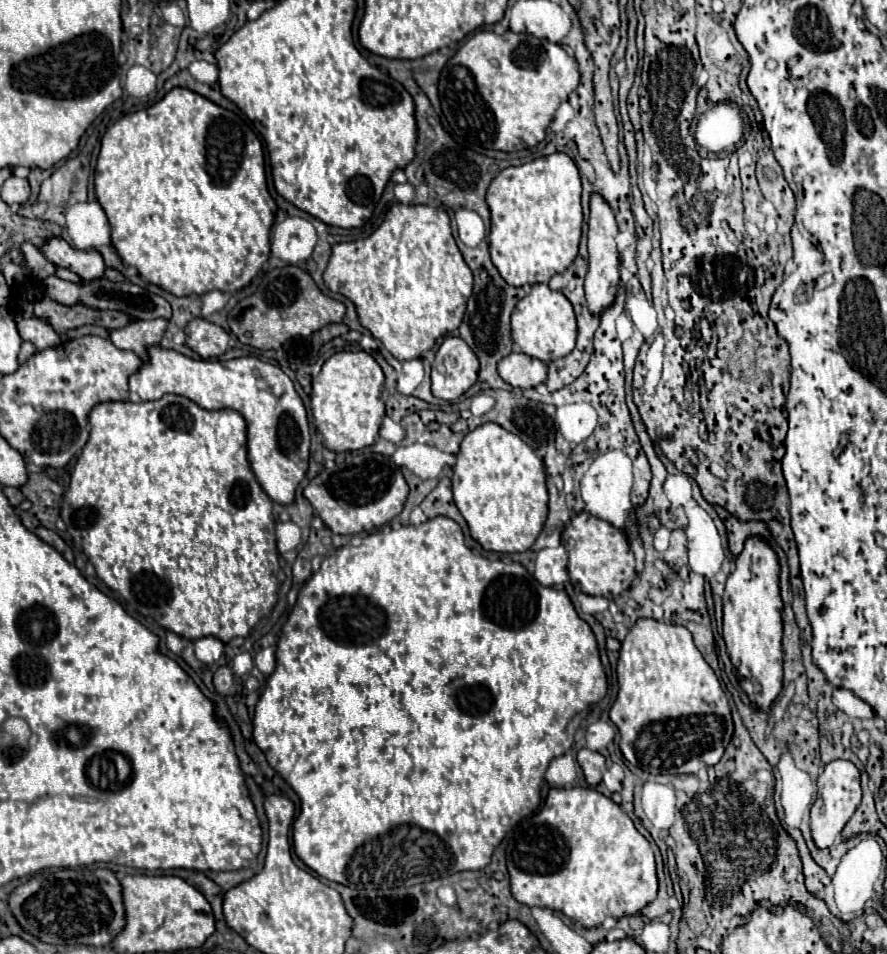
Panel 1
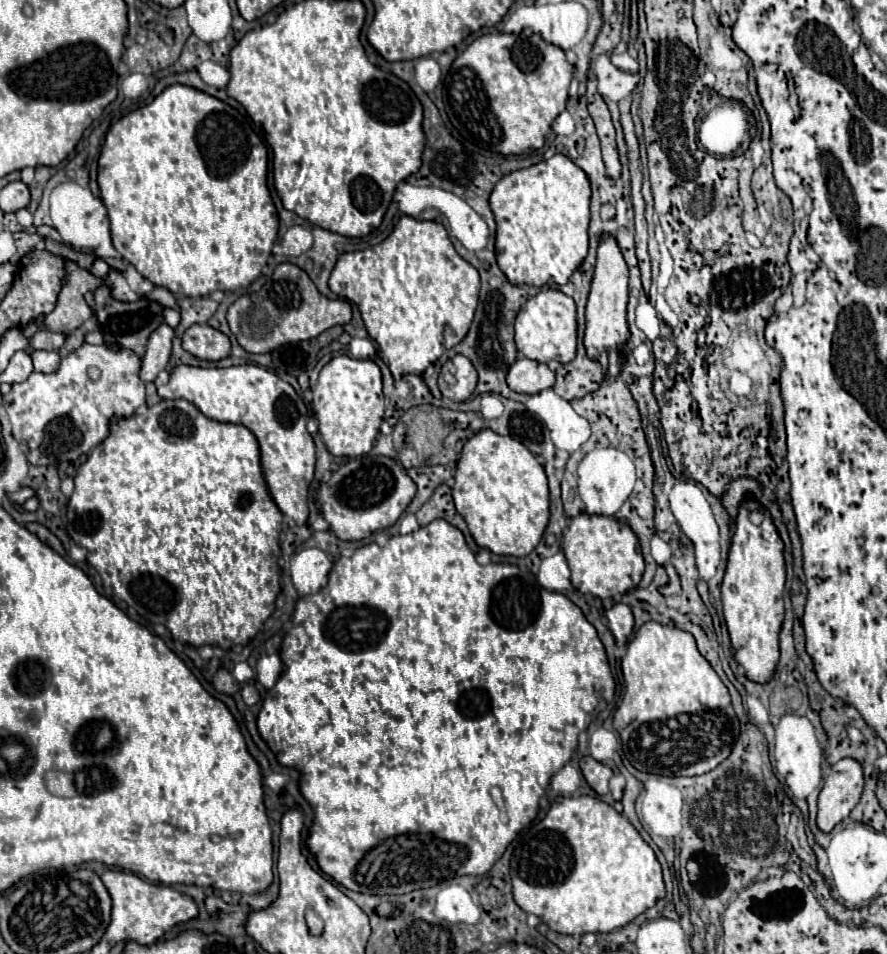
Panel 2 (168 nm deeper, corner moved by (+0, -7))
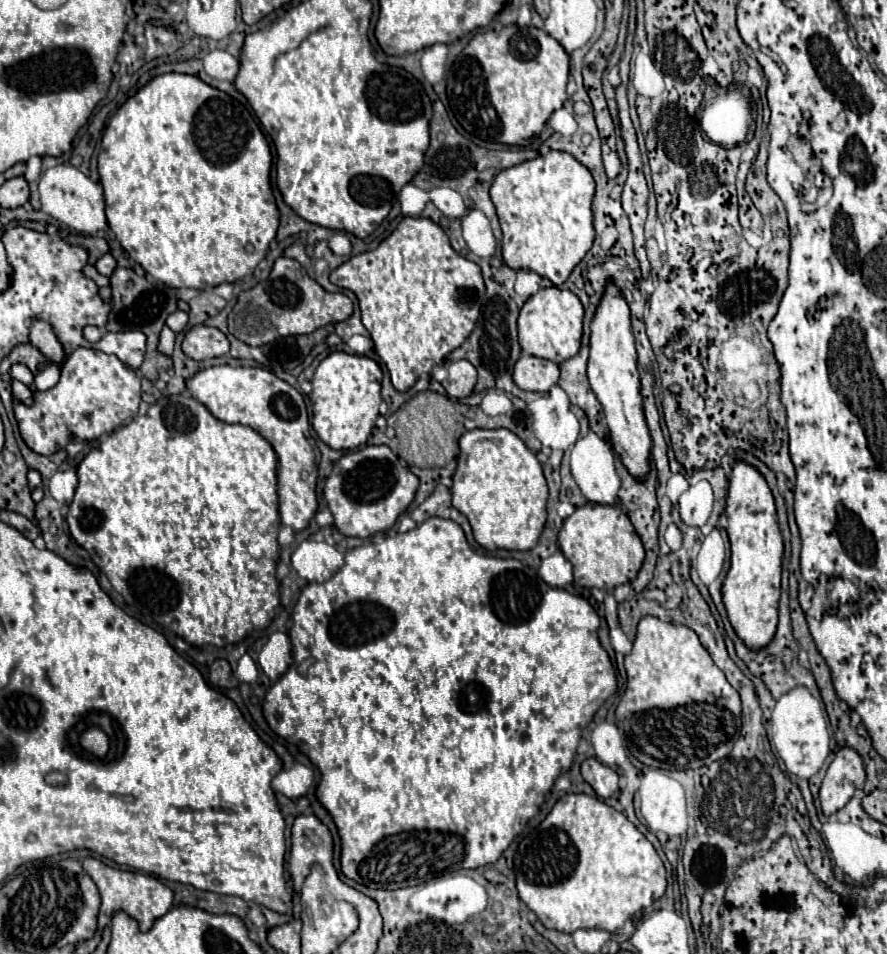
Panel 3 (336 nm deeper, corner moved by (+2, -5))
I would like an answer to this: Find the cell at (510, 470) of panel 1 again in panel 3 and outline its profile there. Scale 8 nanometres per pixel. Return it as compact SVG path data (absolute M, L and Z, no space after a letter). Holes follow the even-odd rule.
M473 429L461 439L461 453L457 459L457 471L453 475L453 507L457 507L471 523L475 541L488 551L498 549L527 551L537 545L537 539L547 521L548 486L543 467L535 453L509 429Z

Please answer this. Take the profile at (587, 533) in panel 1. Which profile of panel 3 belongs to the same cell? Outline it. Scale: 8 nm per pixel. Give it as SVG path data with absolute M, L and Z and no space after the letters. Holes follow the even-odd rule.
M585 503L577 507L571 517L565 519L559 531L559 547L573 565L575 583L581 587L597 587L611 591L623 583L631 583L645 559L645 549L635 533L629 517L617 505Z

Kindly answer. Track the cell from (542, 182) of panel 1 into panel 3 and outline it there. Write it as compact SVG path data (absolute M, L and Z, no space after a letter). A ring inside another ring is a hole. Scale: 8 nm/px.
M549 151L537 159L523 161L509 169L503 169L491 185L491 201L497 209L497 217L503 229L503 259L511 269L529 269L547 277L553 285L567 281L575 265L585 257L595 239L591 201L595 195L595 181L585 165L565 151Z

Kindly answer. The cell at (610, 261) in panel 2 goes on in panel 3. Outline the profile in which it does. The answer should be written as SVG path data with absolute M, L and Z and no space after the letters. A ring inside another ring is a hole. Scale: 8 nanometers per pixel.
M609 283L591 323L591 353L589 353L587 375L589 375L591 389L603 407L609 439L613 443L615 453L619 455L623 467L633 477L637 477L637 481L645 481L647 473L651 471L649 457L651 457L653 439L643 415L643 397L641 397L641 383L637 371L635 341L631 333L629 305L625 303L625 299L621 297L619 289L613 283Z

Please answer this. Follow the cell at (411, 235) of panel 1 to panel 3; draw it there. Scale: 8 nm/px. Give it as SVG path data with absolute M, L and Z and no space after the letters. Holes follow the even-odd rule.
M405 217L377 249L339 265L331 283L357 295L363 325L401 393L469 337L485 299L481 267L455 253L445 231L425 217Z

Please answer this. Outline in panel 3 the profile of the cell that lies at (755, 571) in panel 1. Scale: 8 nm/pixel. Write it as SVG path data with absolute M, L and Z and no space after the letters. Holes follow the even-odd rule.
M745 461L733 463L733 477L729 481L727 493L727 533L731 541L731 567L723 581L723 603L729 615L729 621L737 635L747 643L749 649L763 649L775 637L777 629L777 603L779 603L779 589L781 589L781 559L783 559L783 539L777 523L775 501L765 477Z

